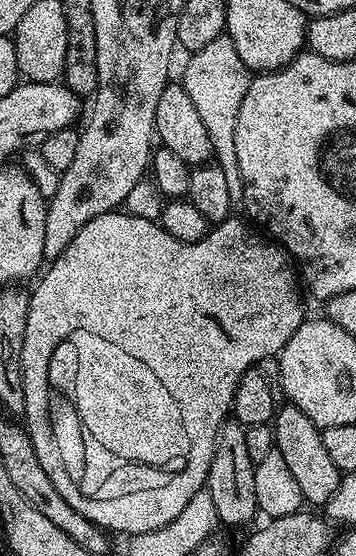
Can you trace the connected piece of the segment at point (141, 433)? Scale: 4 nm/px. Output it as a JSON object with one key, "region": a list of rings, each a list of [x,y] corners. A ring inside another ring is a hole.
{"region":[[[127,211],[105,213],[89,221],[78,232],[76,239],[72,239],[72,243],[68,243],[65,251],[45,266],[44,272],[37,278],[38,286],[32,291],[29,290],[28,323],[24,327],[24,347],[22,348],[22,382],[26,400],[24,428],[32,439],[36,459],[40,459],[40,467],[44,467],[44,472],[48,474],[48,479],[52,479],[56,491],[60,491],[60,495],[64,495],[64,499],[68,499],[68,503],[72,503],[72,507],[76,507],[76,511],[80,511],[80,515],[93,521],[99,529],[105,529],[111,534],[133,535],[154,532],[169,524],[172,518],[170,497],[185,498],[188,493],[186,488],[190,485],[190,473],[201,474],[210,466],[210,455],[216,447],[220,427],[231,416],[234,408],[236,383],[240,383],[240,375],[244,375],[244,371],[262,363],[258,361],[266,361],[269,357],[277,358],[282,352],[284,343],[288,343],[292,339],[292,335],[296,335],[298,328],[304,324],[304,316],[302,317],[303,290],[300,288],[300,281],[296,276],[296,269],[291,258],[286,250],[273,240],[267,239],[265,236],[257,237],[253,233],[255,230],[241,216],[239,217],[231,215],[225,221],[217,222],[206,237],[200,238],[198,242],[181,242],[180,239],[173,238],[157,220],[149,221],[138,218]],[[76,331],[92,331],[99,339],[106,341],[106,361],[110,361],[110,365],[102,365],[102,369],[110,369],[110,373],[114,373],[114,361],[118,361],[118,373],[126,373],[126,393],[98,393],[98,405],[86,405],[86,409],[82,409],[82,413],[86,413],[86,422],[82,425],[90,425],[90,433],[100,441],[100,446],[104,447],[102,453],[104,459],[100,463],[92,463],[88,470],[80,469],[77,474],[78,485],[66,474],[64,466],[53,465],[50,462],[52,439],[48,436],[46,429],[53,427],[56,423],[48,423],[49,417],[44,417],[44,399],[52,399],[50,387],[52,355],[56,351],[56,347],[60,347],[60,343],[71,337]],[[94,417],[98,417],[98,421],[102,421],[102,429],[94,429]]]}

